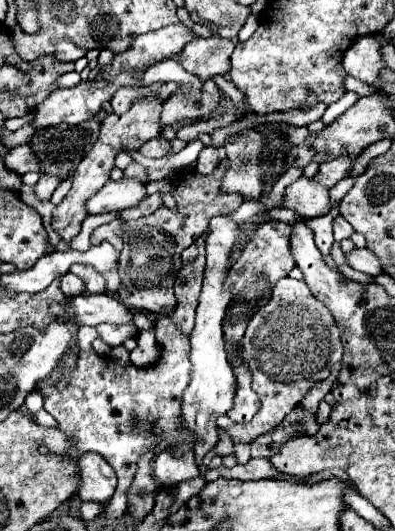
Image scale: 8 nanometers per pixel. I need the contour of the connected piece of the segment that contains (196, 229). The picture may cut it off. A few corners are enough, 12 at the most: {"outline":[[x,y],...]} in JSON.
{"outline":[[183,173],[179,213],[161,207],[121,225],[117,295],[135,311],[173,313],[187,249],[243,203]]}

